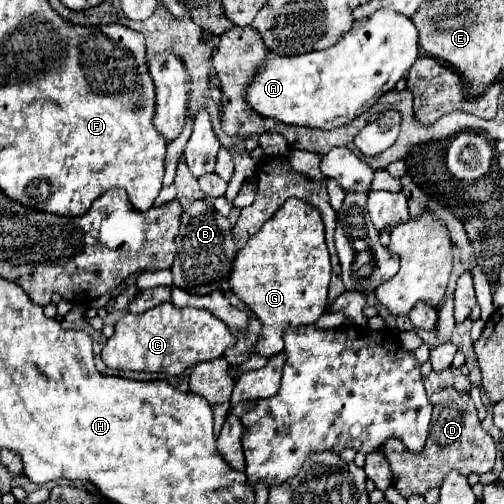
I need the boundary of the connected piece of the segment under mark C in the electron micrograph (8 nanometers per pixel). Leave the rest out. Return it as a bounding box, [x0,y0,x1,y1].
[102,302,236,376]

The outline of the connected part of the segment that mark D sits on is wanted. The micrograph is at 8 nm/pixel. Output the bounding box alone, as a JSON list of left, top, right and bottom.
[384,370,496,498]

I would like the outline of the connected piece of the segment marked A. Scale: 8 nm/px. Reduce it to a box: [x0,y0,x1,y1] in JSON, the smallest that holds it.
[244,8,418,130]

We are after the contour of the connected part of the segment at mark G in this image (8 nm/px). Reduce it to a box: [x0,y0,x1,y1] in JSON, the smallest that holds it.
[230,200,330,358]

